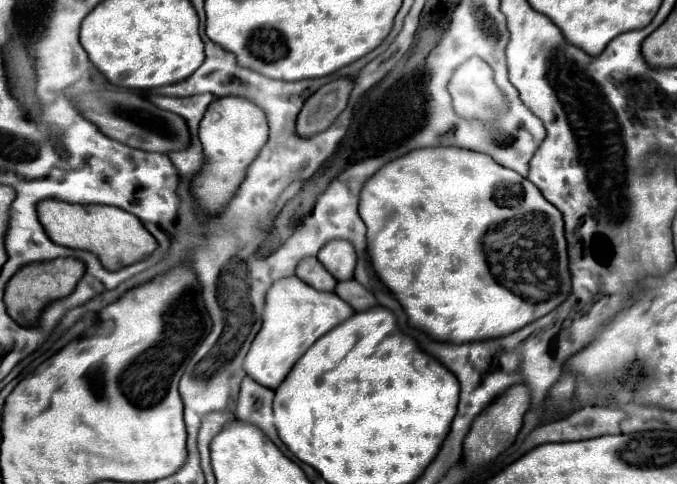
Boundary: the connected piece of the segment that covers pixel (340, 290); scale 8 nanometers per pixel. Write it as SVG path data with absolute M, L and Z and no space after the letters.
M354 279L352 281L340 281L340 285L336 285L336 295L340 299L344 299L354 311L366 311L366 309L372 309L378 305L372 291L368 291L366 287L356 283Z

